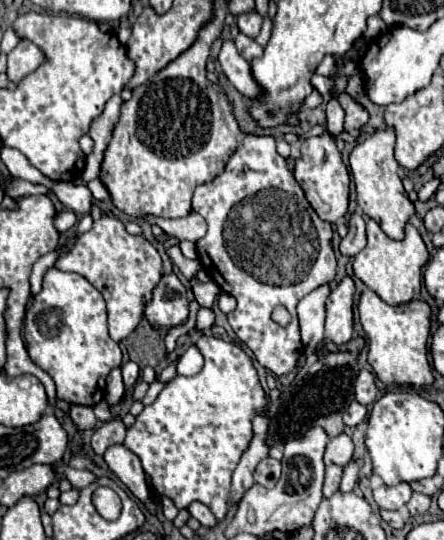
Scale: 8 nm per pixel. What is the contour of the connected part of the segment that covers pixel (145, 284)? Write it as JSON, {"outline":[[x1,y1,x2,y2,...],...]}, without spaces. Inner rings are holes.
{"outline":[[102,215,92,229,76,235,74,245,56,263,60,271,72,271,88,279,104,297,108,307,108,327,114,341,122,341,142,321,142,309,152,297,152,289,162,277,162,257,144,235,130,235,116,217]]}

